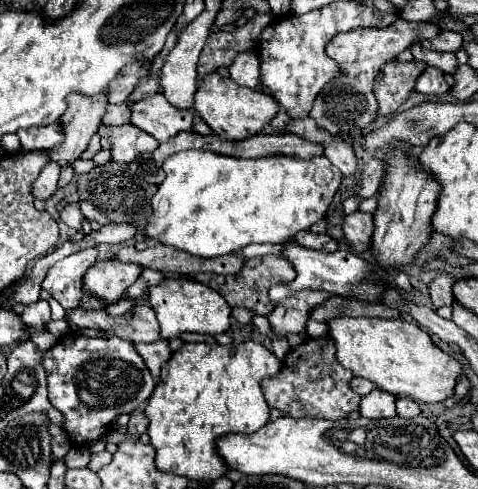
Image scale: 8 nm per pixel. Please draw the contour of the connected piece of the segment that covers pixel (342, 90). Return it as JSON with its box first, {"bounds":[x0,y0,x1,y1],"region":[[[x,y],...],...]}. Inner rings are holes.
{"bounds":[311,18,439,134],"region":[[[399,18],[389,28],[355,28],[345,34],[337,34],[327,46],[325,52],[329,58],[333,58],[341,66],[341,76],[331,80],[315,98],[311,118],[327,132],[331,134],[343,134],[353,130],[365,130],[369,128],[377,118],[377,100],[373,94],[373,80],[379,74],[381,66],[389,60],[393,60],[399,52],[409,48],[417,42],[419,36],[423,38],[435,38],[439,34],[437,24],[429,22],[407,22]]]}

